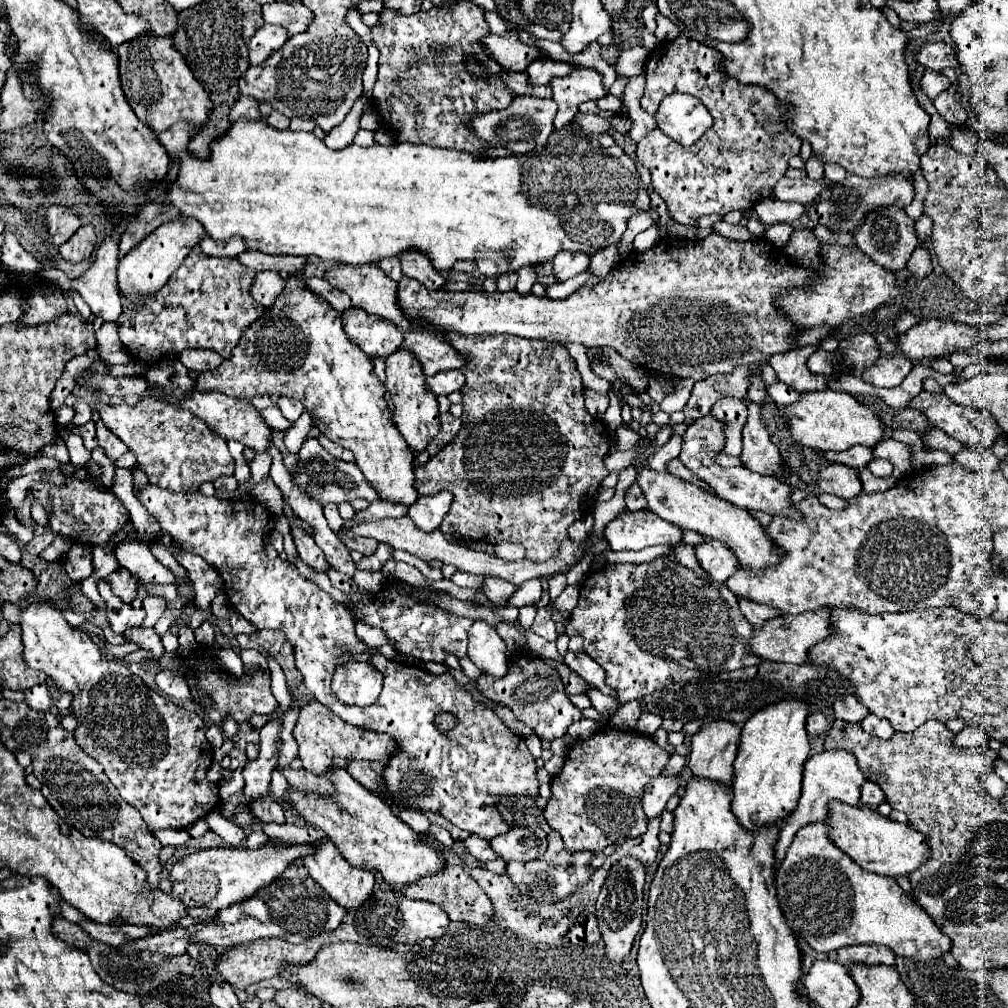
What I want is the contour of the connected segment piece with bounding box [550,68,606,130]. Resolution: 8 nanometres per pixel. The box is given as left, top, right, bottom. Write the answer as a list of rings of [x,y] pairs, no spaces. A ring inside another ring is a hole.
[[[578,68],[566,78],[554,78],[550,82],[554,100],[560,114],[554,118],[554,130],[562,130],[578,112],[580,102],[600,100],[606,96],[602,74],[594,68]]]

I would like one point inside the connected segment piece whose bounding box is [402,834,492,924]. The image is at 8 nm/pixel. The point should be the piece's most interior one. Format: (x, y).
(453, 890)

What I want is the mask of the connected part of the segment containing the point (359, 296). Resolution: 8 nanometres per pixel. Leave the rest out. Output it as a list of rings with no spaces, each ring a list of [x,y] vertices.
[[[334,264],[332,268],[326,270],[324,278],[334,288],[348,294],[356,308],[364,308],[368,314],[388,318],[402,330],[414,330],[414,326],[404,318],[404,314],[396,302],[396,282],[386,276],[386,272],[380,268],[380,264]]]

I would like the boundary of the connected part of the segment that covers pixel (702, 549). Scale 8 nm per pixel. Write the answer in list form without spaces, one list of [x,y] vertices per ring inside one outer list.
[[[708,540],[696,548],[696,558],[700,566],[716,580],[726,582],[738,570],[738,558],[722,540]]]

